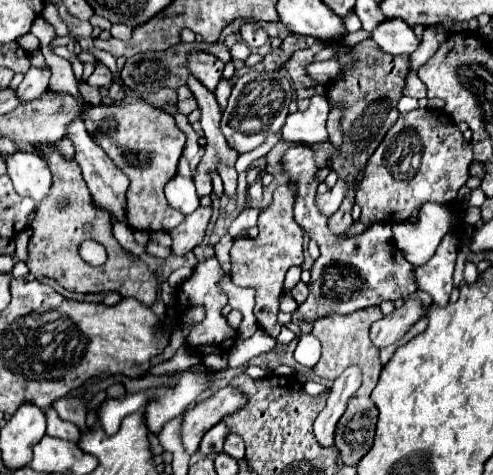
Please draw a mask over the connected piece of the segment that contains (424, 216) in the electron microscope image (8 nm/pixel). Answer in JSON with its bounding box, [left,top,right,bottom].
[392,202,462,266]

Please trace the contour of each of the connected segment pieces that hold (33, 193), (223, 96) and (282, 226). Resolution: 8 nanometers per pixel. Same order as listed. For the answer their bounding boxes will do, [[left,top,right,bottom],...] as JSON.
[[6,152,52,204],[216,78,232,112],[230,182,304,338]]

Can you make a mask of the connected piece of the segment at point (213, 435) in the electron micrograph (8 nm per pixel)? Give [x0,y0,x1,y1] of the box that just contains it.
[200,422,228,456]

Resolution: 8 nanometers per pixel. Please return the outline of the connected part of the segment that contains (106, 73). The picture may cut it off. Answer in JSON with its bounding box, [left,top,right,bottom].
[86,62,112,88]

